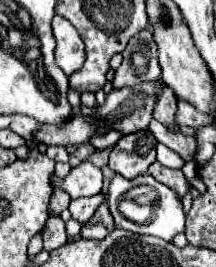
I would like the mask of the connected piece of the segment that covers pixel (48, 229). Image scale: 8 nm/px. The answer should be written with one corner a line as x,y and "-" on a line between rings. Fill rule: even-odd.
58,215
48,217
48,221
44,225
44,249
46,251
54,251
60,245
64,245
66,241
68,241
68,237
66,237
64,221

